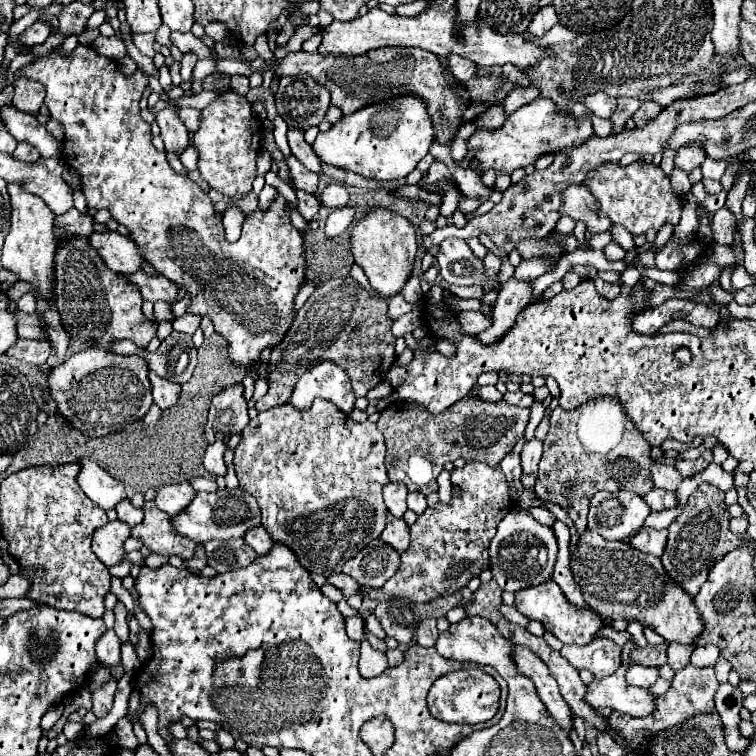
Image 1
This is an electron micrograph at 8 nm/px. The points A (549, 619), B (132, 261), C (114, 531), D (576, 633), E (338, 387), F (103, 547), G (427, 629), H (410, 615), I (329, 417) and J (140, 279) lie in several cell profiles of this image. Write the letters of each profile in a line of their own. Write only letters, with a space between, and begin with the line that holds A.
A D
B
C F
E
G
H
I
J

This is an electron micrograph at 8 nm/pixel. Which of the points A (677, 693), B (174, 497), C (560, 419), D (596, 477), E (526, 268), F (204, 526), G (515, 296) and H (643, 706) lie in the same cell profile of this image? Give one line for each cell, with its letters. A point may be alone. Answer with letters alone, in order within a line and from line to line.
A
B
C D
E
F
G
H

